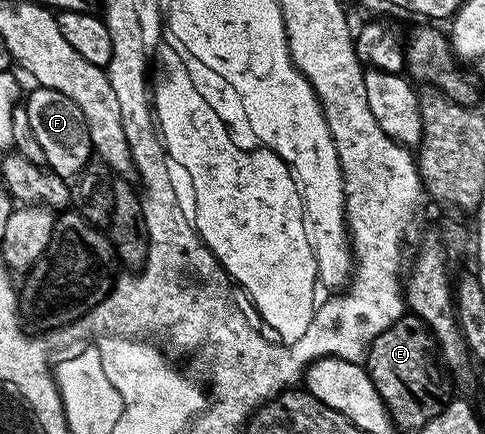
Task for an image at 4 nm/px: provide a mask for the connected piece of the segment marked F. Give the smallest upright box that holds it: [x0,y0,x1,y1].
[26,87,93,178]

